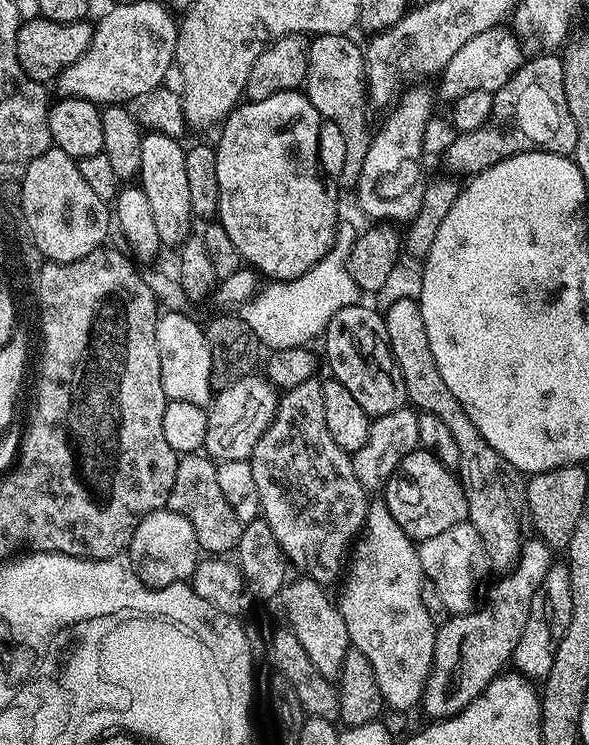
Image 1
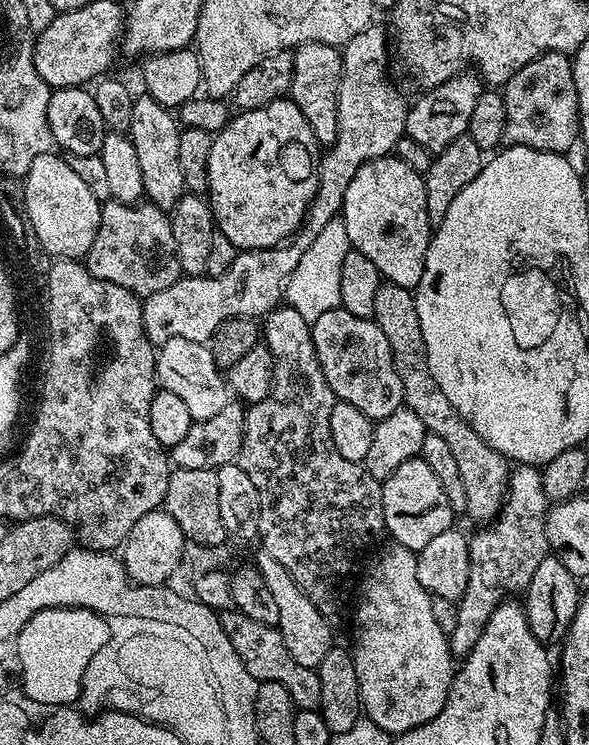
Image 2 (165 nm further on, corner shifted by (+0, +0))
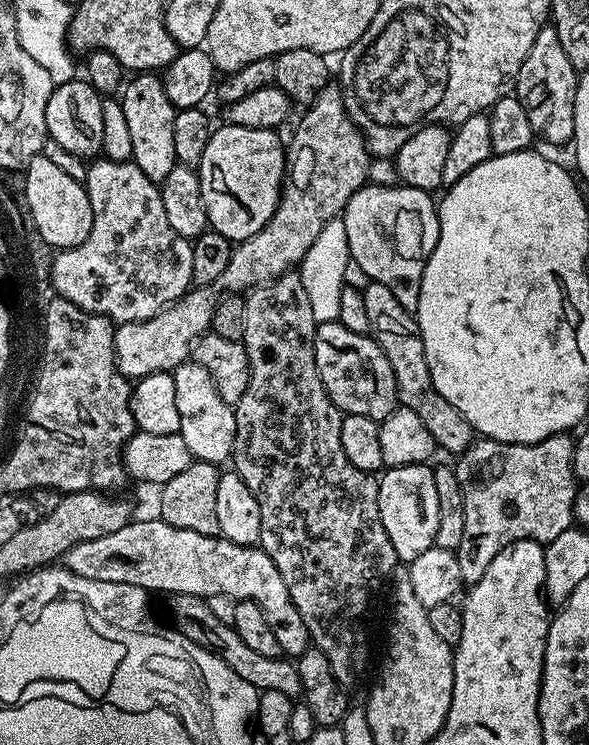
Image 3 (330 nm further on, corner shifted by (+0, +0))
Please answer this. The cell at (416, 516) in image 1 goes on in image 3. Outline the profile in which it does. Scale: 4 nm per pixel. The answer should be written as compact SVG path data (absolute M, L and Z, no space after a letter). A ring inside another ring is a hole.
M428 464L398 466L397 468L387 469L378 480L378 514L382 518L382 526L386 526L386 538L390 538L390 546L394 546L394 554L396 555L397 561L411 562L414 558L418 558L418 554L422 554L426 550L433 548L436 542L436 535L438 534L438 490L434 486L433 469Z

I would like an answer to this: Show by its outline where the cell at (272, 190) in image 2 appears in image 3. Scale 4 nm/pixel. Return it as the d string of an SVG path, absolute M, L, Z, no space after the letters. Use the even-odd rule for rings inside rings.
M221 123L213 131L206 151L198 165L202 202L206 206L211 231L222 234L230 242L239 242L256 236L274 214L280 201L280 189L286 183L286 144L280 141L281 133L276 130L254 130L250 126Z

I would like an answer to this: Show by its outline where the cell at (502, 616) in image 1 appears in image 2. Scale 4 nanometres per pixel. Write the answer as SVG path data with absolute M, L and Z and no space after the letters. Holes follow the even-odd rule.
M521 464L511 469L508 477L508 497L505 498L504 504L500 507L500 514L492 521L491 524L481 527L480 532L471 533L468 541L468 549L470 550L470 578L468 579L468 585L466 590L462 594L462 598L456 604L456 621L454 622L454 630L450 633L448 638L448 644L452 647L453 657L464 658L468 655L468 652L474 650L474 644L478 642L478 638L482 638L482 634L486 630L486 622L490 622L490 614L494 614L496 607L502 603L505 598L512 598L517 594L523 593L530 586L530 578L534 578L534 570L538 570L538 562L542 562L545 556L549 555L550 549L547 542L546 536L546 522L547 516L550 509L550 502L546 498L546 494L543 490L543 480L540 477L541 469L539 467L530 464Z

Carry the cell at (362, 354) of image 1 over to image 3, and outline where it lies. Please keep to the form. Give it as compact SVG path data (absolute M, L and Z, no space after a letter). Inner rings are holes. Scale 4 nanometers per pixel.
M339 320L317 324L314 362L318 366L318 374L322 378L326 394L341 413L350 416L362 414L362 418L379 422L398 407L394 370L390 370L386 354L382 354L371 335L346 330L346 326L342 326Z

